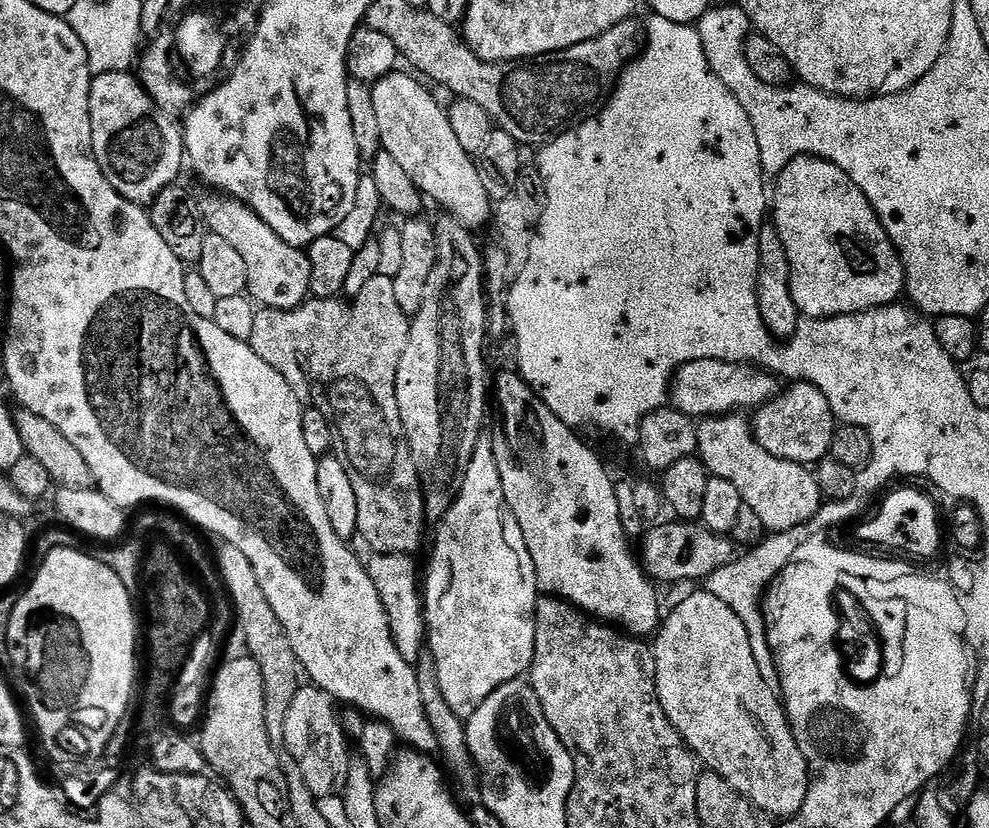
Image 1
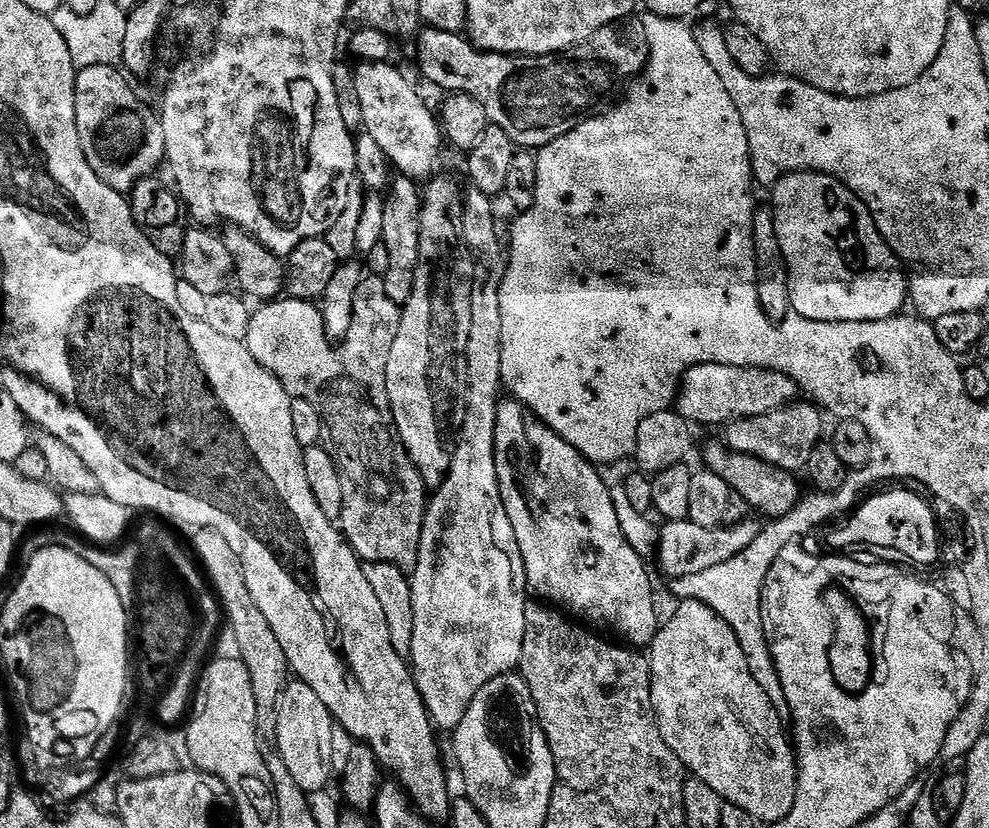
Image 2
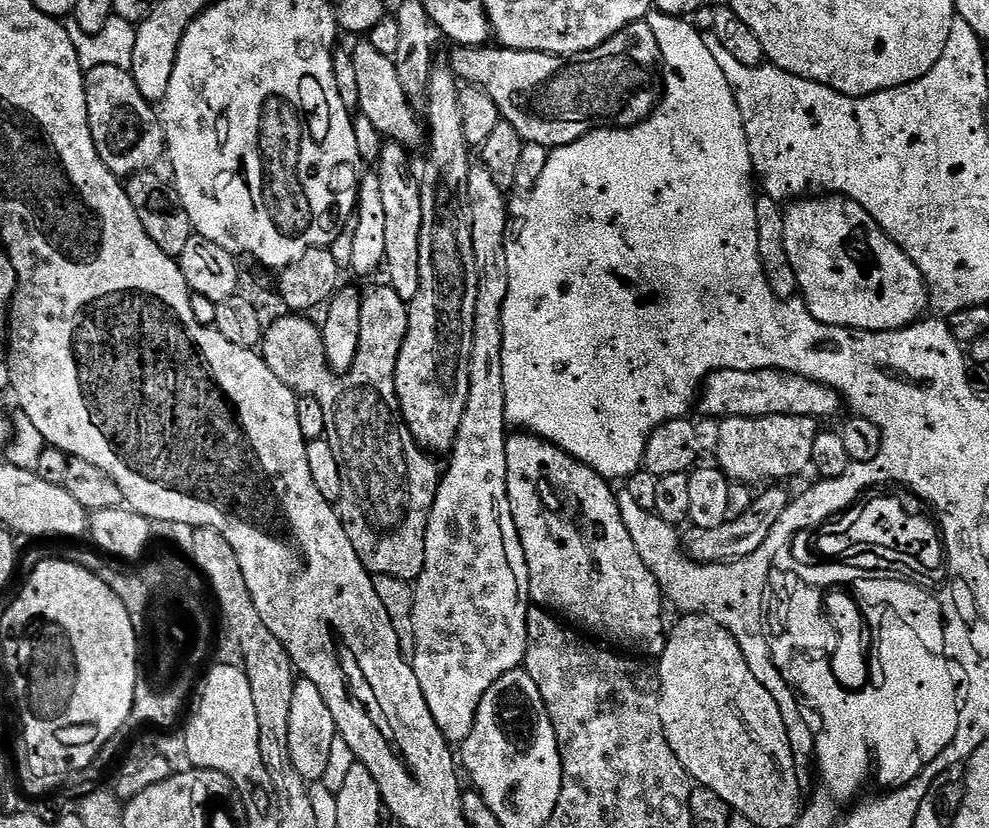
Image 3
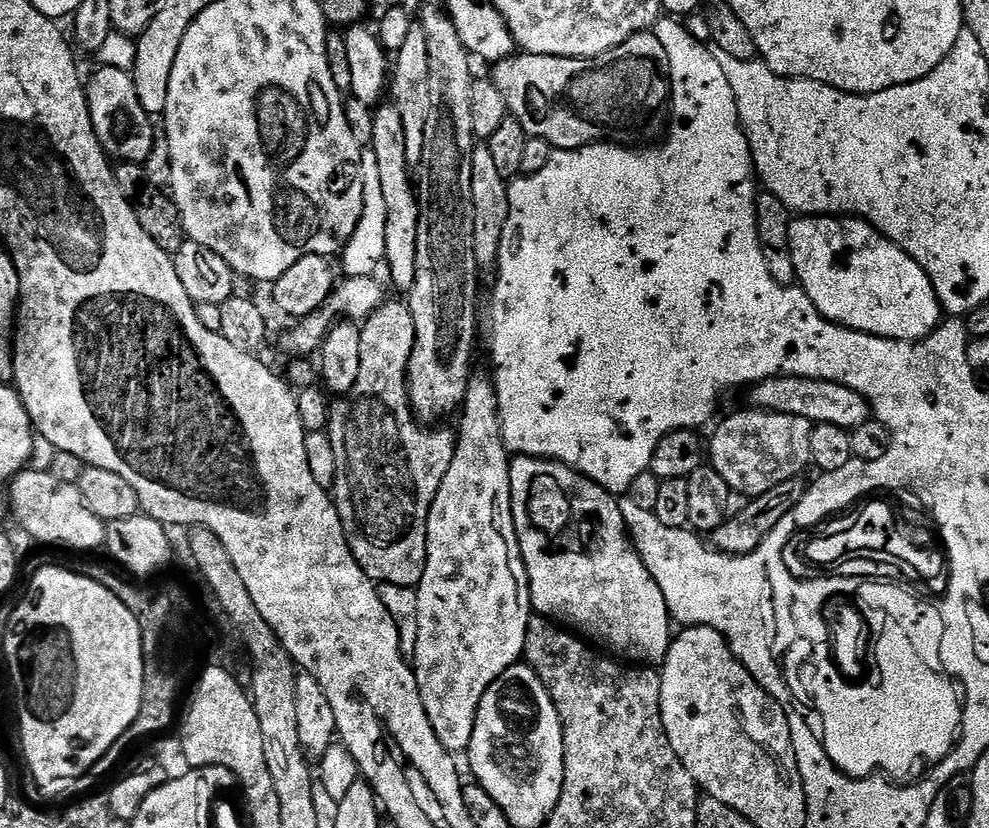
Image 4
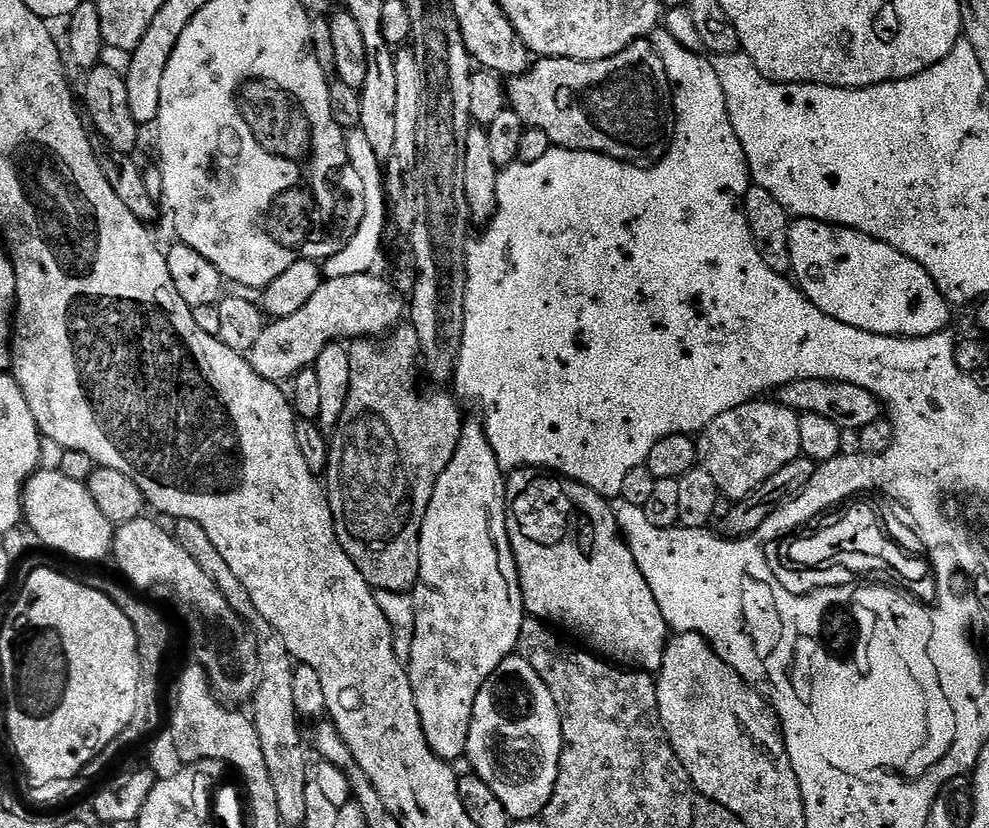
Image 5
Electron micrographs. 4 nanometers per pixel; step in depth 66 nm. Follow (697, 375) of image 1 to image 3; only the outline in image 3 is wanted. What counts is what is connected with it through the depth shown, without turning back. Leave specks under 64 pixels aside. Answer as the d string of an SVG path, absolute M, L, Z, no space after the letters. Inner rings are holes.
M777 368L766 370L726 370L713 372L706 381L706 387L702 392L702 404L704 400L704 412L715 418L731 418L741 416L747 420L757 420L763 416L805 416L817 422L823 422L827 416L836 416L842 409L842 397L830 386L826 386L817 380L806 378L802 374L794 374Z

